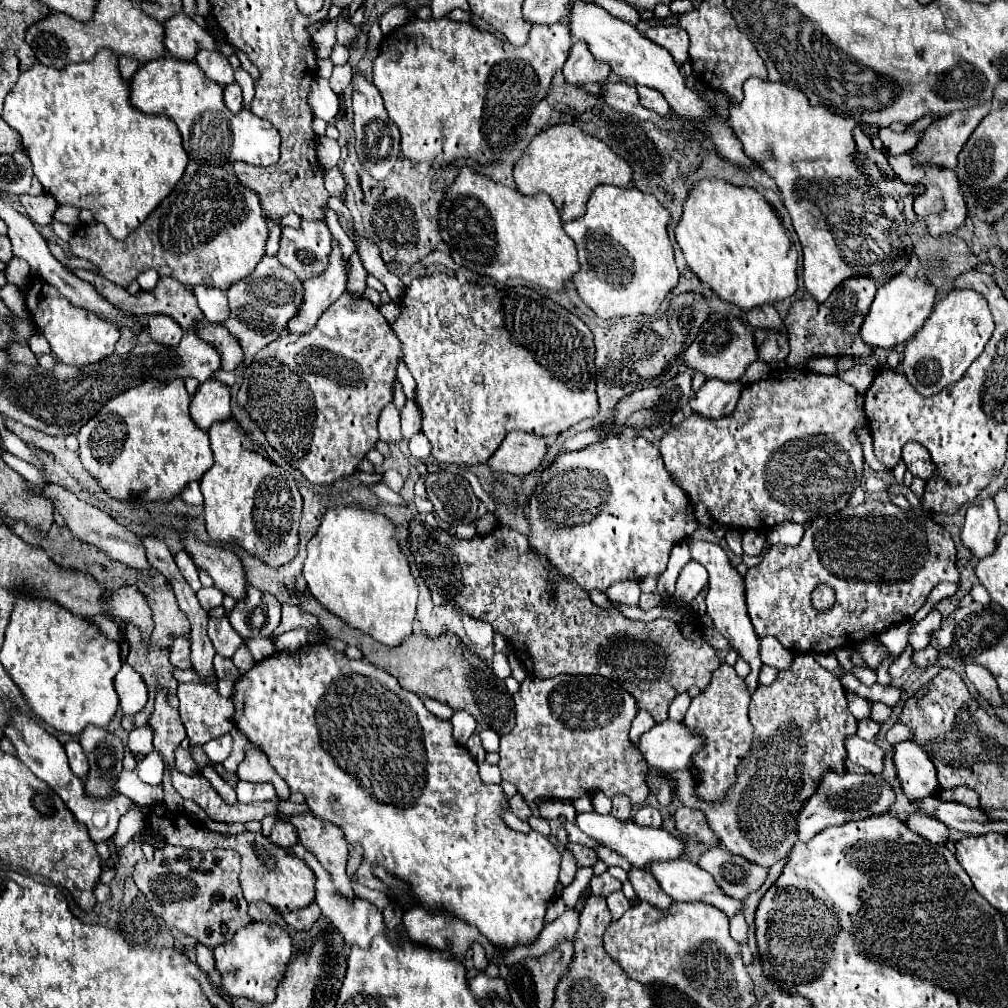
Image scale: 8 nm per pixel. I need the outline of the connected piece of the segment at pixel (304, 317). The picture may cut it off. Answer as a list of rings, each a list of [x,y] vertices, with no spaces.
[[[333,239],[333,249],[329,257],[327,269],[319,277],[311,277],[305,281],[305,295],[299,313],[289,321],[289,333],[307,333],[317,323],[319,315],[335,303],[347,287],[347,269],[343,265],[343,253]]]

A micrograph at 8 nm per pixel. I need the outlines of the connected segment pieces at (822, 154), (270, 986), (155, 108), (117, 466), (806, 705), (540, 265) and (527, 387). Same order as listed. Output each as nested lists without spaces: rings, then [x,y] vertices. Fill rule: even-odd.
[[[749,77],[749,79],[745,81],[745,85],[743,85],[743,101],[731,103],[731,105],[729,105],[729,125],[733,127],[735,135],[741,139],[741,143],[743,143],[743,147],[745,147],[745,153],[747,153],[751,159],[755,159],[755,161],[761,165],[761,169],[763,169],[765,173],[769,173],[769,175],[777,181],[779,191],[781,191],[781,195],[783,195],[783,203],[785,203],[785,207],[787,207],[787,211],[789,211],[789,215],[791,215],[791,219],[793,219],[795,233],[797,233],[797,237],[799,237],[799,241],[801,241],[801,247],[803,247],[803,283],[805,283],[805,289],[807,289],[817,301],[825,301],[825,299],[831,295],[831,291],[833,291],[841,281],[845,281],[847,277],[853,277],[853,275],[871,275],[871,277],[877,281],[877,285],[883,285],[885,279],[887,279],[887,275],[899,273],[901,269],[905,269],[905,265],[907,265],[907,261],[909,261],[909,253],[911,253],[909,237],[905,235],[905,223],[907,223],[907,221],[905,221],[905,217],[901,215],[899,203],[897,203],[893,197],[883,197],[883,195],[871,185],[871,181],[865,177],[865,173],[859,169],[859,165],[853,161],[855,151],[857,151],[855,141],[853,141],[853,135],[851,135],[851,133],[853,133],[853,127],[855,127],[855,121],[853,121],[853,119],[845,119],[845,117],[841,117],[841,115],[829,113],[829,109],[823,107],[823,105],[809,105],[809,101],[807,101],[807,97],[805,97],[803,93],[799,93],[797,89],[789,89],[787,85],[783,85],[783,83],[779,83],[779,81],[769,81],[769,79],[767,79],[767,81],[761,81],[761,79],[757,79],[757,77]]]
[[[253,919],[251,925],[237,929],[235,937],[215,947],[213,953],[217,969],[223,977],[223,991],[227,995],[243,995],[259,1003],[271,1003],[277,993],[279,979],[283,977],[283,971],[293,957],[293,939],[287,929],[275,923]]]
[[[161,57],[145,63],[131,79],[131,103],[143,113],[161,113],[173,119],[181,131],[183,149],[187,151],[189,159],[195,163],[225,165],[225,163],[243,161],[249,165],[271,165],[279,161],[279,133],[273,129],[273,125],[269,121],[255,117],[245,107],[239,113],[231,113],[223,101],[223,87],[217,81],[211,81],[203,73],[203,69],[195,65],[195,61],[177,61],[173,57]],[[195,117],[197,117],[197,141],[195,147],[191,147],[189,139],[191,139],[191,127],[195,125]]]
[[[151,379],[117,395],[79,431],[83,467],[115,499],[141,495],[157,501],[179,495],[189,481],[201,479],[213,465],[209,433],[191,421],[189,403],[191,397],[179,379]]]
[[[799,655],[793,659],[789,669],[781,669],[777,679],[771,685],[759,685],[751,697],[749,705],[749,721],[753,725],[753,745],[747,757],[739,763],[735,785],[727,791],[723,801],[705,803],[697,795],[697,781],[689,771],[673,771],[675,773],[675,791],[683,805],[691,809],[699,809],[717,839],[731,853],[743,855],[745,859],[759,865],[773,865],[783,859],[789,849],[797,843],[797,815],[807,797],[815,793],[823,773],[835,771],[845,773],[845,745],[843,741],[857,733],[857,719],[851,715],[847,707],[845,689],[839,679],[823,669],[811,655]]]
[[[461,167],[455,181],[445,189],[439,205],[439,233],[441,239],[449,245],[451,257],[457,265],[465,265],[479,275],[489,275],[499,283],[505,283],[511,277],[519,277],[549,291],[561,291],[579,271],[575,243],[563,231],[559,211],[545,193],[525,197],[517,189],[495,183],[471,167]]]
[[[433,273],[415,279],[409,289],[405,291],[405,297],[401,299],[401,315],[391,325],[397,339],[403,345],[403,359],[417,383],[415,387],[415,403],[419,405],[419,411],[423,415],[423,427],[421,431],[433,445],[431,455],[443,465],[479,465],[485,463],[501,445],[505,435],[513,429],[535,433],[541,437],[553,437],[563,431],[567,431],[571,425],[579,423],[581,419],[595,417],[595,381],[589,375],[587,365],[587,351],[581,351],[581,319],[573,313],[569,313],[565,307],[555,303],[553,299],[537,293],[531,287],[509,287],[509,289],[495,289],[491,285],[477,285],[477,283],[459,283],[455,277],[449,277],[445,273]]]

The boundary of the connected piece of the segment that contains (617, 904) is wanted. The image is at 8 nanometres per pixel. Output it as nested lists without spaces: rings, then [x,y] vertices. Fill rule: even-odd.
[[[613,891],[613,893],[607,895],[607,905],[609,905],[609,911],[611,911],[611,915],[613,915],[613,921],[617,921],[617,919],[627,911],[627,907],[629,907],[631,903],[629,903],[627,897],[623,895],[623,891]]]

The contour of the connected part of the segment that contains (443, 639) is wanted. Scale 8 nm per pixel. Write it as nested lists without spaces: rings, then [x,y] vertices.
[[[299,593],[297,599],[303,611],[313,613],[319,619],[319,627],[329,637],[337,637],[347,645],[359,647],[369,663],[397,677],[399,685],[403,685],[405,689],[415,691],[419,697],[433,697],[437,701],[449,703],[453,709],[469,711],[477,719],[481,729],[493,729],[499,735],[505,735],[509,733],[507,729],[513,729],[515,725],[513,697],[507,691],[505,681],[495,677],[491,665],[485,659],[481,659],[477,653],[473,653],[455,633],[429,637],[423,631],[419,631],[407,637],[403,645],[397,645],[395,649],[387,649],[385,645],[379,645],[373,637],[367,637],[365,633],[359,633],[359,629],[351,629],[351,625],[343,623],[339,617],[333,617],[333,613],[323,609],[323,605],[319,605],[313,595]]]

